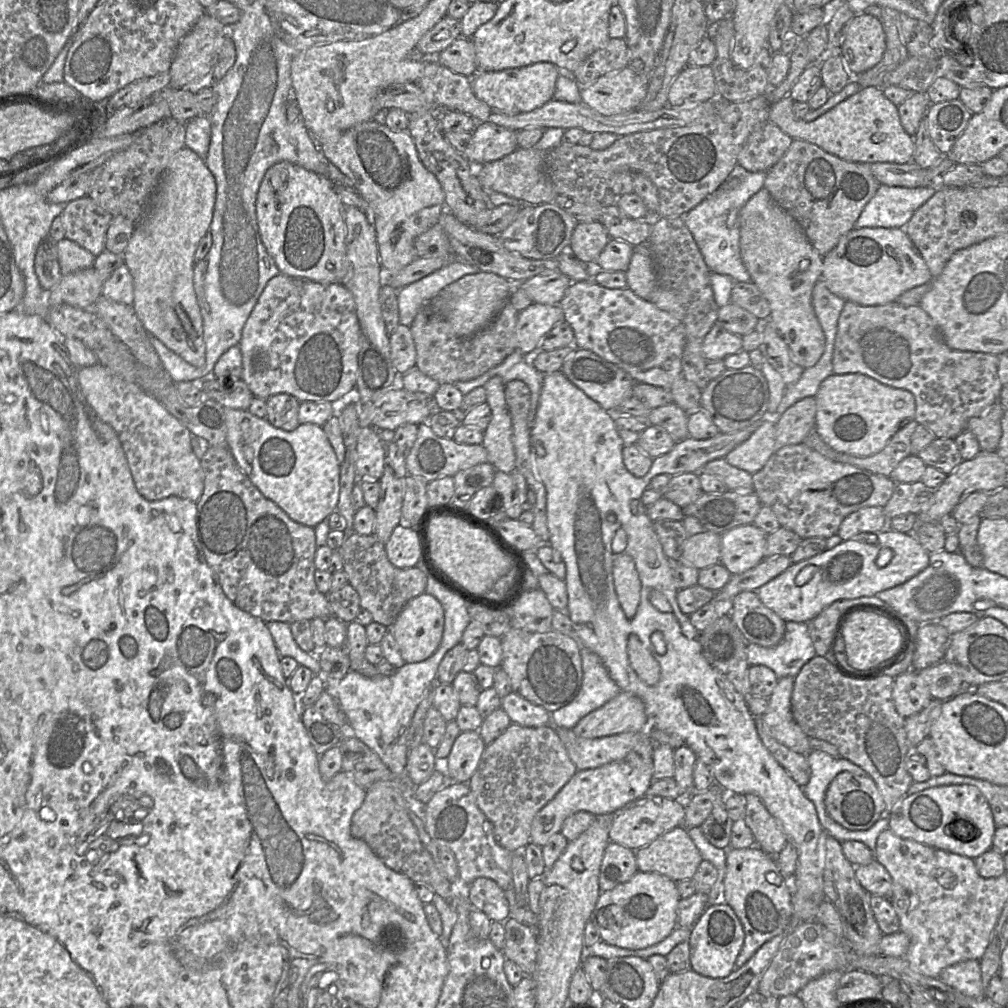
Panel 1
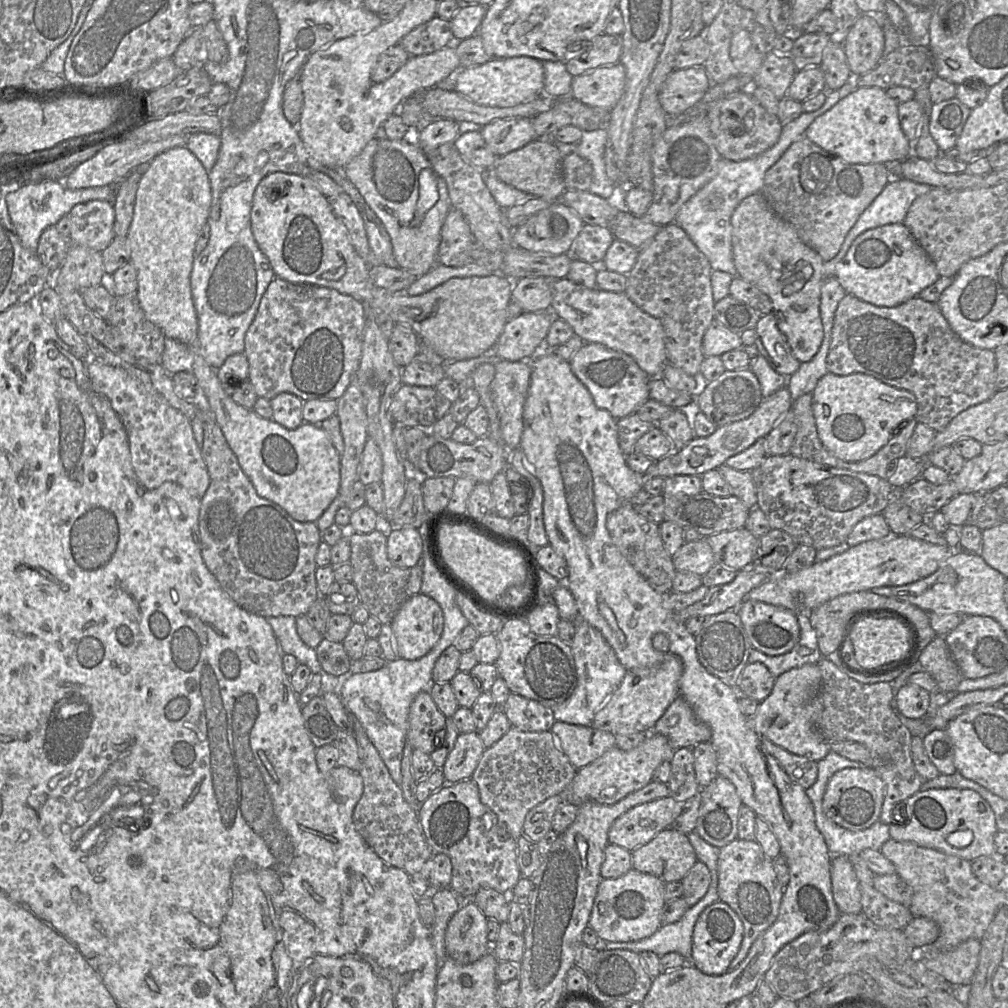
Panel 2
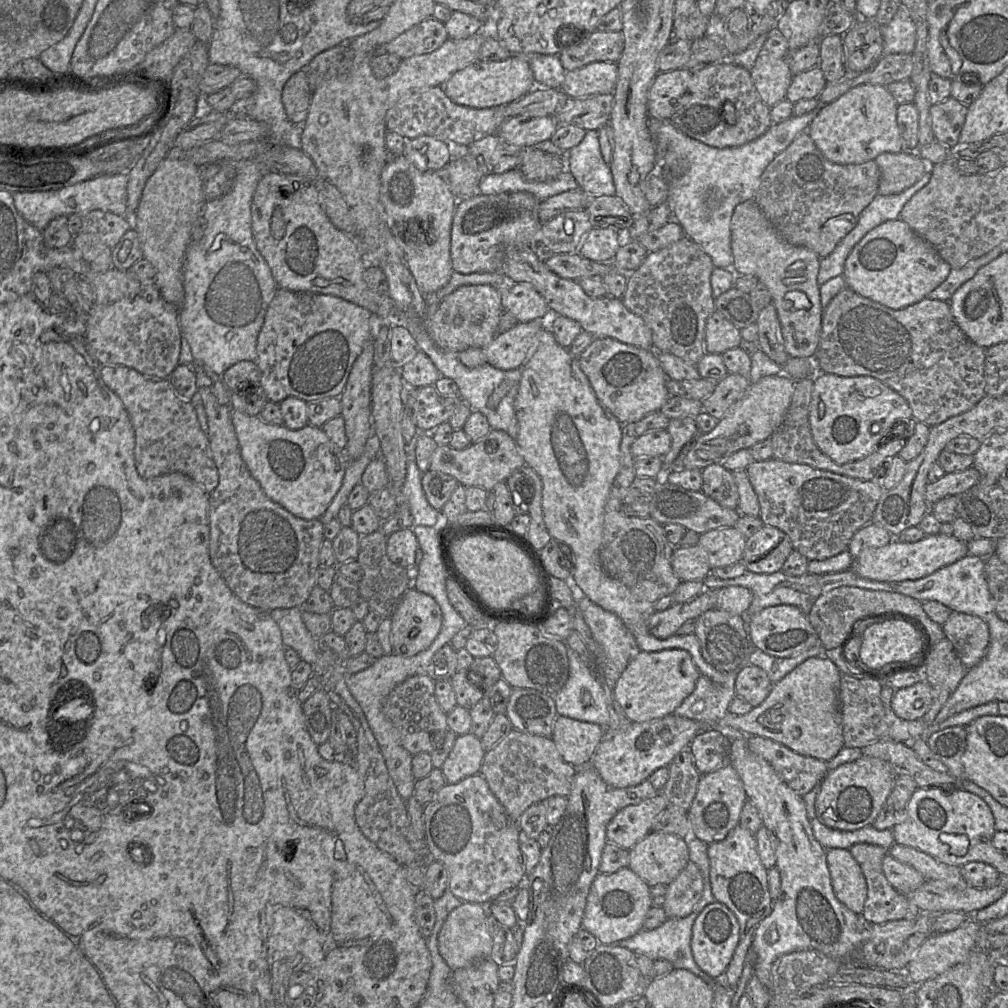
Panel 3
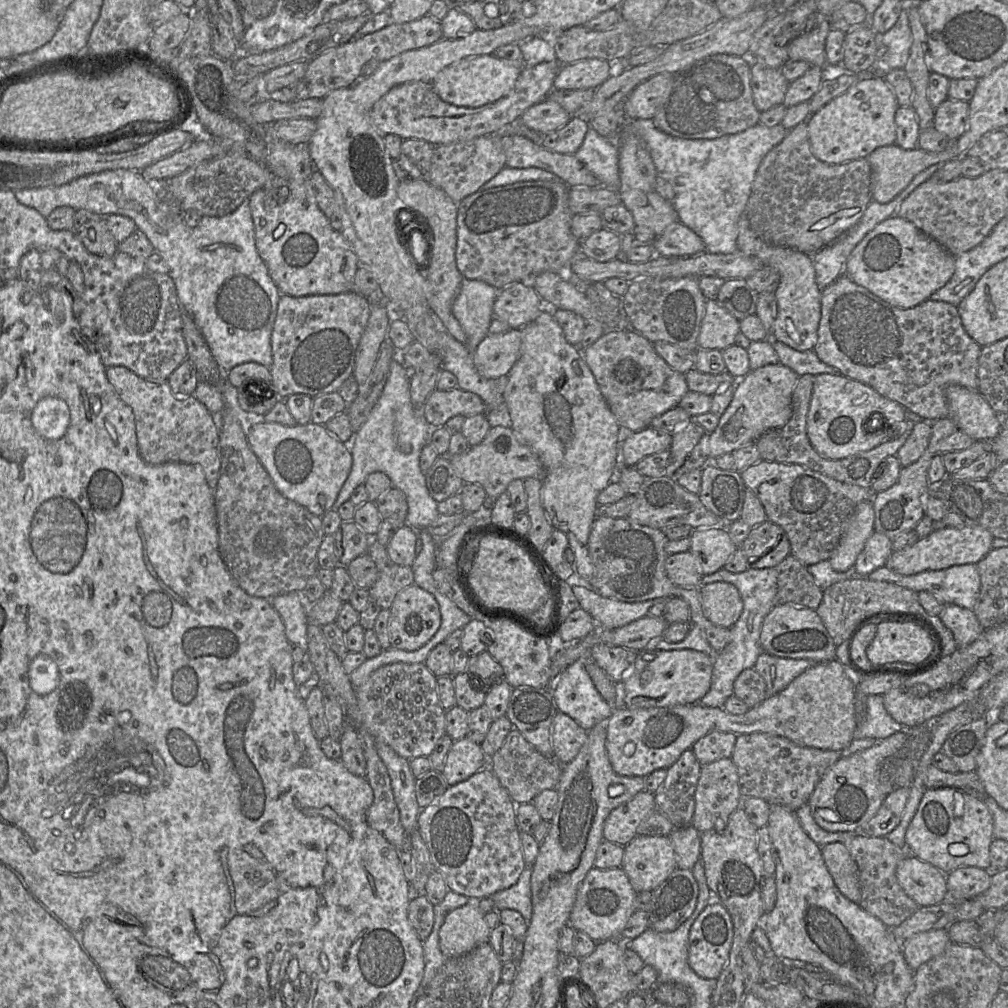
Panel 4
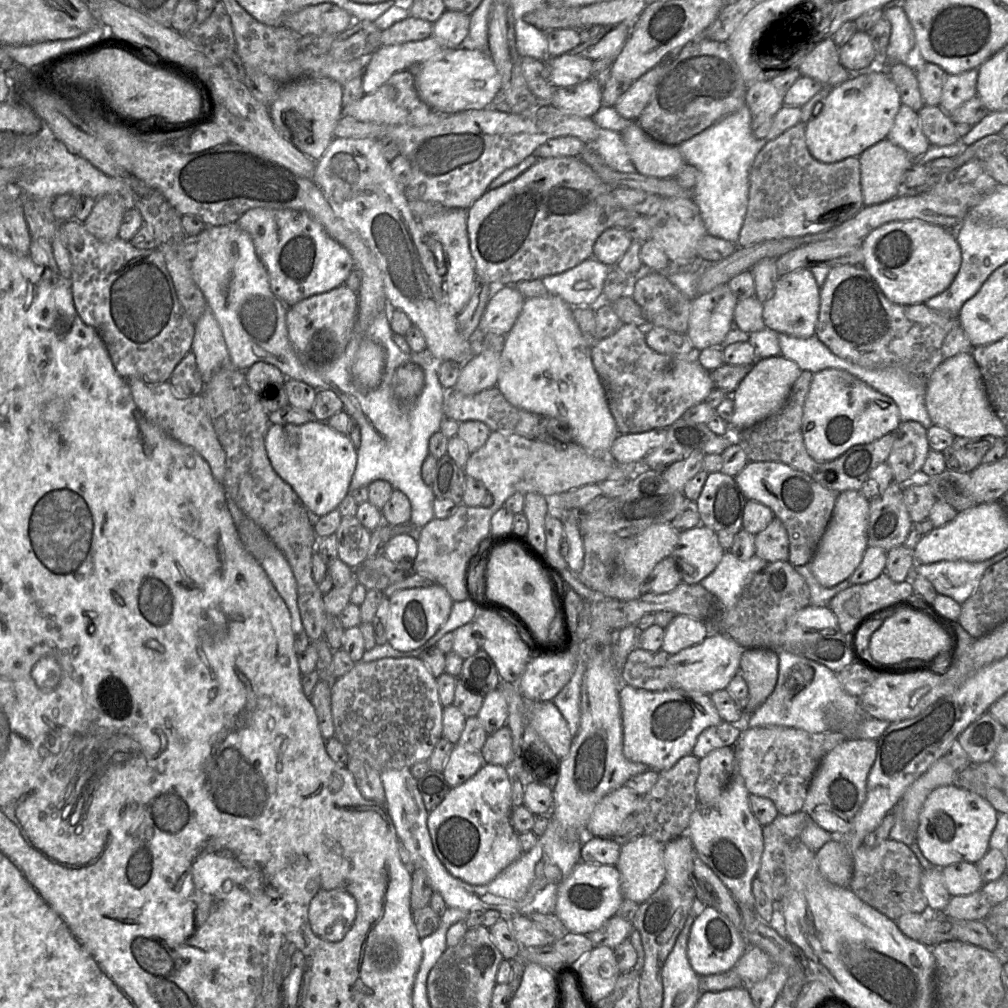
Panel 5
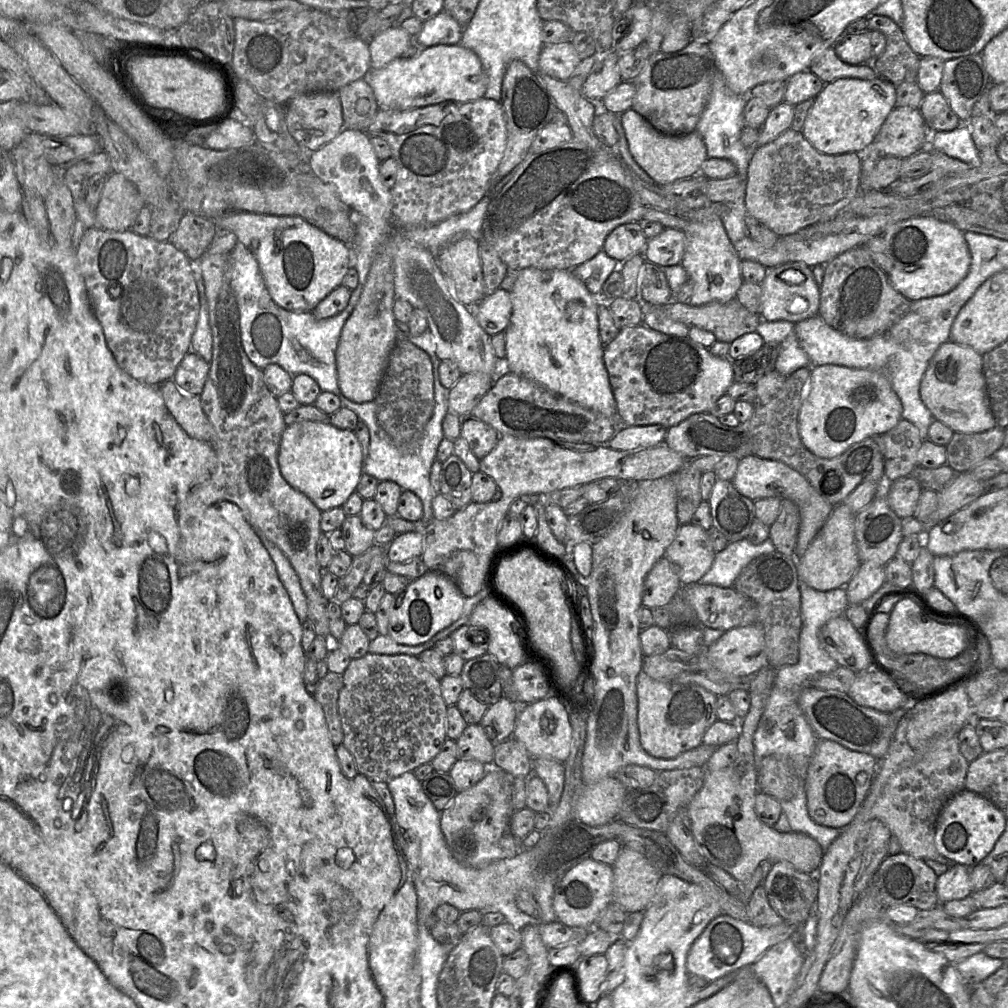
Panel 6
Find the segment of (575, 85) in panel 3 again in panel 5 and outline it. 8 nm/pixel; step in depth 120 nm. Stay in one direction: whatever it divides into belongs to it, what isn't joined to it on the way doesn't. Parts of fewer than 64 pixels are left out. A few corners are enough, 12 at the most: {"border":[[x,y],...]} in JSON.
{"border":[[565,53],[546,61],[548,80],[568,88],[593,77],[593,61]]}

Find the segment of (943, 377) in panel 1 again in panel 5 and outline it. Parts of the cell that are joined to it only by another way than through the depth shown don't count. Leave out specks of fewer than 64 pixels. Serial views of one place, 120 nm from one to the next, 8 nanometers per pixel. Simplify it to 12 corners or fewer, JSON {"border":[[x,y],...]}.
{"border":[[831,268],[815,335],[862,367],[927,378],[974,348],[959,317]]}

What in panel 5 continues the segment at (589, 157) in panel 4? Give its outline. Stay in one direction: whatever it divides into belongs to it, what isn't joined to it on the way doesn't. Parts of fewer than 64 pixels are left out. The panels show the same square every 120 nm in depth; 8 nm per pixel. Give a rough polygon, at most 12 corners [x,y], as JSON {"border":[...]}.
{"border":[[600,129],[585,144],[613,170],[637,172],[620,133]]}

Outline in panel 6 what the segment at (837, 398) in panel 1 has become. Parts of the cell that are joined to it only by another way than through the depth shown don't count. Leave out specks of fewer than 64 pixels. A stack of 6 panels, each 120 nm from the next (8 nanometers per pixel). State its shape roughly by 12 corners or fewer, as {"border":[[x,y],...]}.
{"border":[[897,360],[811,367],[798,415],[820,458],[894,428]]}

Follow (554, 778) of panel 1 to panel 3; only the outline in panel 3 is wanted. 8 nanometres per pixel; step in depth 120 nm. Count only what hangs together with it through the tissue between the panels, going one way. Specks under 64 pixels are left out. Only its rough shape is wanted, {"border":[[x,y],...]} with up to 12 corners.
{"border":[[513,728],[480,774],[510,818],[568,797],[577,768]]}

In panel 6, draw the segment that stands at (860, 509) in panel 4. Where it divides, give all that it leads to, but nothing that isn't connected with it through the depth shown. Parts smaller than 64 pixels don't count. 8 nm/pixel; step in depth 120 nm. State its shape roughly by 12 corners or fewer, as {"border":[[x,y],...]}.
{"border":[[834,506],[804,555],[799,580],[817,591],[860,566],[856,514]]}

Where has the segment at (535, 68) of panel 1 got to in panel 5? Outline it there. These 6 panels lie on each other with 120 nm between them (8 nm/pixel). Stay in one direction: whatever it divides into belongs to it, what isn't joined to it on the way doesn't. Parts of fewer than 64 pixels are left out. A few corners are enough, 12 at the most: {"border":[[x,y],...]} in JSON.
{"border":[[444,49],[409,69],[436,112],[490,106],[501,76],[485,51]]}

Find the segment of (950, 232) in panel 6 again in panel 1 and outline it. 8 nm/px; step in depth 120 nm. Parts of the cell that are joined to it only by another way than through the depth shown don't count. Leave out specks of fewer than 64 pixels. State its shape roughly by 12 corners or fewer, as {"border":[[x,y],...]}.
{"border":[[860,228],[821,279],[862,306],[897,302],[931,273],[904,229]]}

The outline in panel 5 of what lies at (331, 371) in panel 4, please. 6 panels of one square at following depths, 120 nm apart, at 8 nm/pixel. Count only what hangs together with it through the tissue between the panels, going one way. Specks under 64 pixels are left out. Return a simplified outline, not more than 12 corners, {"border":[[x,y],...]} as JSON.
{"border":[[345,284],[287,309],[288,337],[309,366],[342,354],[358,292]]}

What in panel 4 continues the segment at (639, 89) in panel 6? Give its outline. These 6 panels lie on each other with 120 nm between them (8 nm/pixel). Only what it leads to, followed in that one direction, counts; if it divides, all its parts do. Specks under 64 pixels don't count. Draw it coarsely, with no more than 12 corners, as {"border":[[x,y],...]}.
{"border":[[746,56],[675,74],[652,118],[715,139],[759,123]]}

